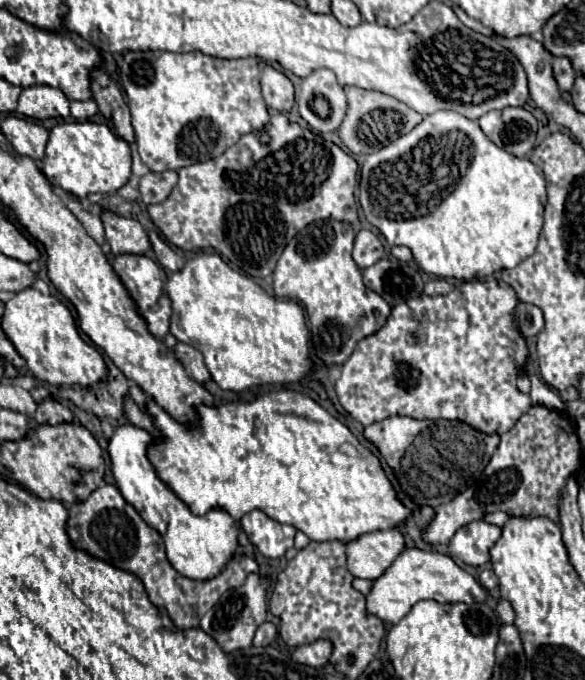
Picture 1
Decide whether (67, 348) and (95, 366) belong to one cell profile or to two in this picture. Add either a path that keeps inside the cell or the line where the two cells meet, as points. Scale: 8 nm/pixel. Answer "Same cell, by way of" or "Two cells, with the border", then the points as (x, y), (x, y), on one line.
Same cell, by way of (97, 364)

